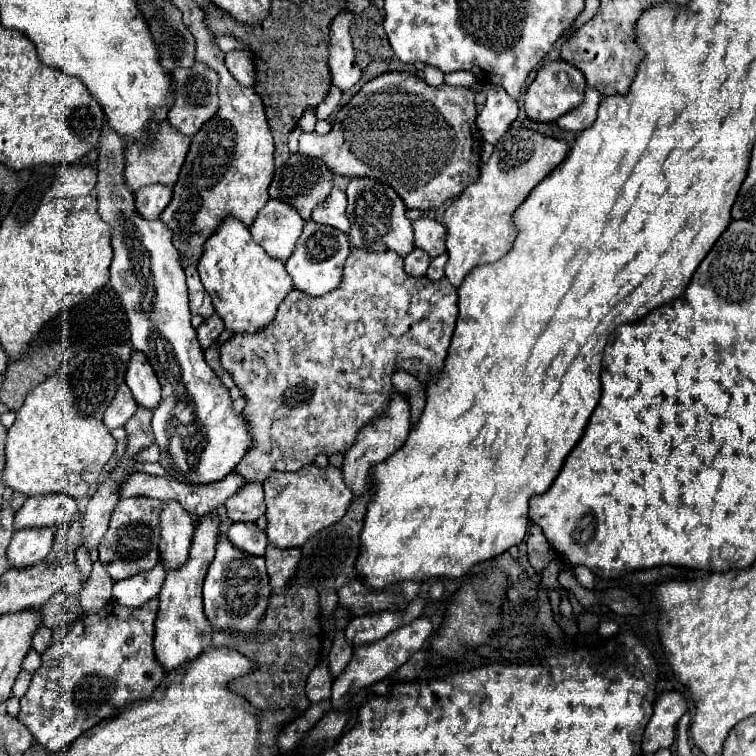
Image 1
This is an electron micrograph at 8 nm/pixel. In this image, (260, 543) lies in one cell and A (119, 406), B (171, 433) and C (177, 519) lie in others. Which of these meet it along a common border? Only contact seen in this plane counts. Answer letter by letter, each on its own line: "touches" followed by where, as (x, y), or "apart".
A: apart
B: apart
C: apart

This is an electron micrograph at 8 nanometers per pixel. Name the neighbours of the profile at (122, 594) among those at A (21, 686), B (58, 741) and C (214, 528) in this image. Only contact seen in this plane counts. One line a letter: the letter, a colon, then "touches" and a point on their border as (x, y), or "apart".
A: apart
B: touches (134, 607)
C: touches (162, 583)

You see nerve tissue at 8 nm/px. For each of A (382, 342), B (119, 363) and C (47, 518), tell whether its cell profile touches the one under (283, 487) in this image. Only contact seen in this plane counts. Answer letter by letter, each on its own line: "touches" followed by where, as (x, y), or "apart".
A: touches (286, 471)
B: apart
C: apart

